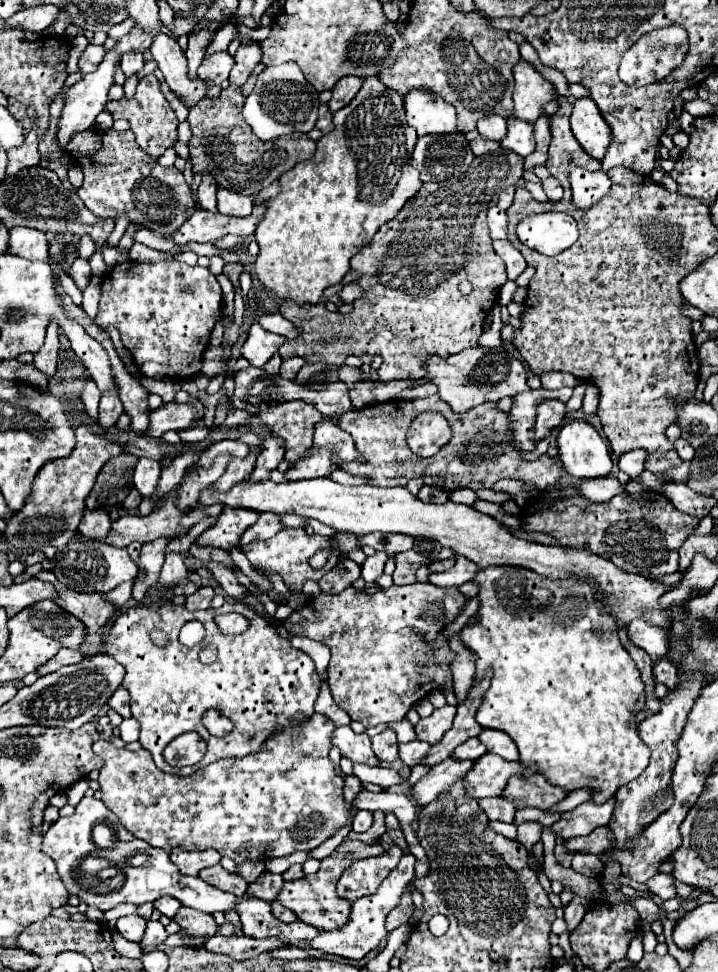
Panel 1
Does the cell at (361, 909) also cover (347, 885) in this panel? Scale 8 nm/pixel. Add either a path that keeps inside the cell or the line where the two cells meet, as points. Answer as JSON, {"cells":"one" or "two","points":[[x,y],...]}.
{"cells":"two","points":[[353,903],[360,898],[376,894],[382,882],[388,877],[388,874],[396,869],[403,855]]}

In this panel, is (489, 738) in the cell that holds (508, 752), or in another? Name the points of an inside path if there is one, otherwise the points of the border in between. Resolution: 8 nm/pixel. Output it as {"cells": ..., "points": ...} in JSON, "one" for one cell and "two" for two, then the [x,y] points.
{"cells":"one","points":[[498,746]]}

